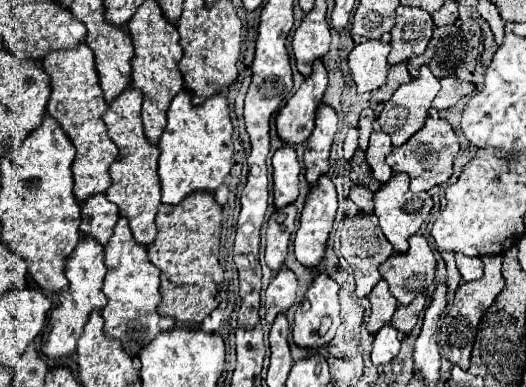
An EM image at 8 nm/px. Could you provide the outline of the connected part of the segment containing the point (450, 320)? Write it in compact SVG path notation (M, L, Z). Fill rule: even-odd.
M484 256L482 258L484 262L484 276L476 282L464 282L458 286L456 294L454 294L454 302L448 310L448 314L444 316L444 322L446 322L446 330L438 334L438 342L440 342L440 348L442 348L442 354L452 362L452 364L458 364L460 368L468 370L468 364L470 364L470 352L472 352L472 340L476 336L476 330L478 330L478 324L484 316L484 312L490 308L490 304L496 300L496 296L500 294L500 290L504 288L504 276L502 276L502 256Z

